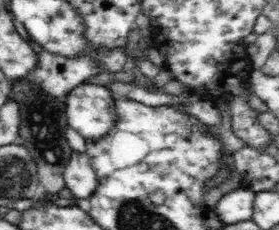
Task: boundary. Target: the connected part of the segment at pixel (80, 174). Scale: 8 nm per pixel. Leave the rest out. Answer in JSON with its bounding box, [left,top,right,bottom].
[63,153,97,200]

